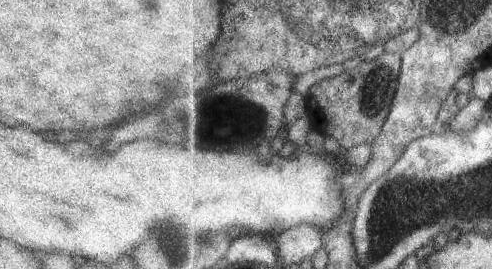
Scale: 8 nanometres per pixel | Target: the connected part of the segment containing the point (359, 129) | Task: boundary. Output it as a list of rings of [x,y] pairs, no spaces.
[[[385,51],[373,60],[367,59],[355,68],[345,69],[339,76],[314,85],[307,102],[312,128],[337,139],[344,152],[361,143],[373,146],[391,114],[402,66],[403,54]]]

